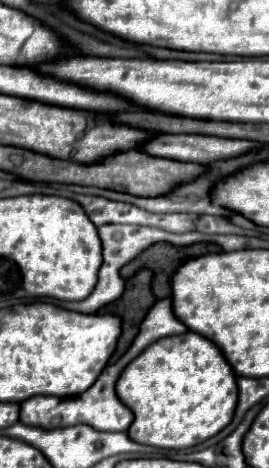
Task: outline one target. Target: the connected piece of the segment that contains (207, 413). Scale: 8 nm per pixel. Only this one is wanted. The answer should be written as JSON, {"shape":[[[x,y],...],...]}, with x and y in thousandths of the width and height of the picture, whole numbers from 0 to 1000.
{"shape":[[[699,707],[684,716],[610,720],[543,741],[446,801],[431,840],[498,882],[498,904],[476,917],[491,942],[602,959],[699,959],[810,929],[862,900],[877,878],[877,797],[848,784],[848,771],[818,759],[818,746],[796,733]]]}

